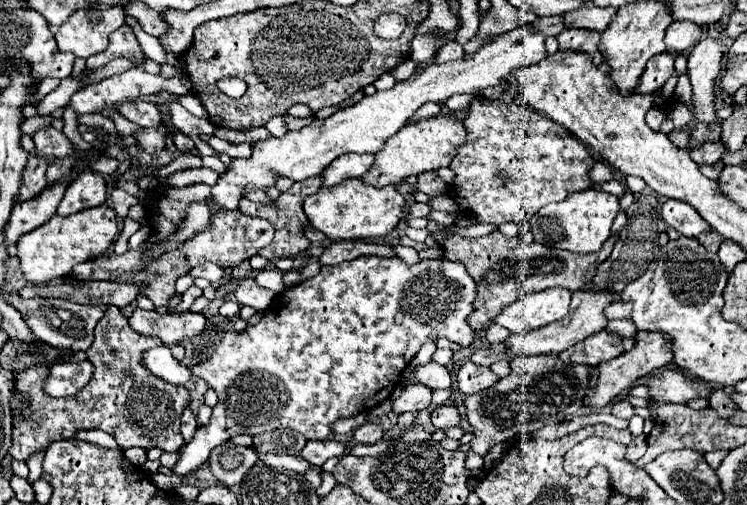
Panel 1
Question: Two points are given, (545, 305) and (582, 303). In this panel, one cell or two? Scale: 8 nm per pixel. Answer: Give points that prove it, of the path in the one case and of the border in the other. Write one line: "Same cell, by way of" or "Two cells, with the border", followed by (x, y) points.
Two cells, with the border (512, 334), (528, 333), (529, 331), (534, 331), (539, 327), (547, 326), (549, 323), (564, 320), (564, 318), (570, 313), (570, 302), (572, 292)

